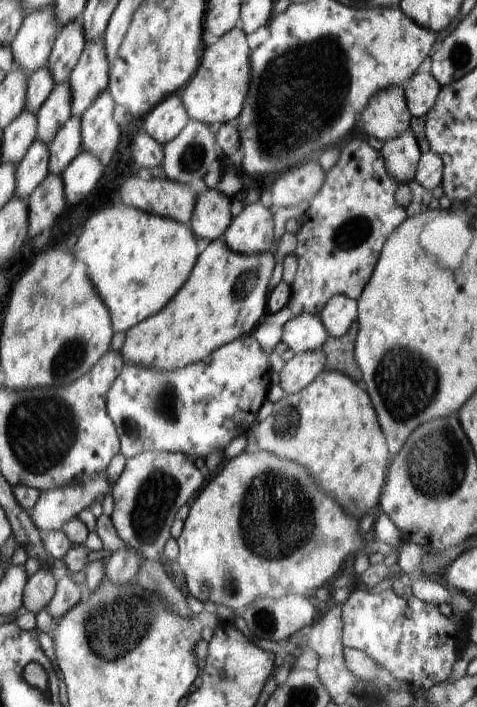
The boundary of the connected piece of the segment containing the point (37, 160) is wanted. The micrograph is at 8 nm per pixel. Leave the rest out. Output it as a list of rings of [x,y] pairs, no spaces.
[[[42,140],[36,142],[26,154],[26,158],[19,164],[18,168],[18,190],[16,194],[22,196],[26,202],[32,198],[32,194],[40,188],[40,184],[48,178],[49,144]]]

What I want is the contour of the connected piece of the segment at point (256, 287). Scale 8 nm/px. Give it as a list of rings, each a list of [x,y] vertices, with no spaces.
[[[222,238],[202,244],[200,262],[196,262],[196,274],[188,278],[188,286],[184,286],[184,290],[180,290],[180,294],[176,294],[176,298],[172,298],[172,302],[168,302],[164,310],[160,310],[160,314],[154,314],[152,318],[148,318],[148,322],[140,322],[136,330],[127,330],[121,350],[123,361],[142,368],[172,372],[177,368],[205,361],[221,346],[242,336],[246,337],[246,334],[250,335],[252,328],[256,328],[256,324],[266,312],[266,290],[269,288],[268,282],[274,266],[276,266],[276,258],[273,252],[238,254],[232,252]]]

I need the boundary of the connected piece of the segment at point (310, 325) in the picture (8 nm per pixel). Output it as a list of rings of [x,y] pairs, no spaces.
[[[300,314],[282,326],[281,341],[295,353],[320,350],[326,338],[328,332],[319,315]]]

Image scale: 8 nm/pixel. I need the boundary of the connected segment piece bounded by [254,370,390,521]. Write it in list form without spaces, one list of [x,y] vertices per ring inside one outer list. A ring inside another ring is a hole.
[[[324,370],[307,389],[276,401],[272,413],[257,423],[254,435],[260,450],[304,462],[320,478],[320,486],[336,494],[346,514],[372,521],[370,512],[378,506],[390,458],[382,431],[364,387],[347,374]]]

